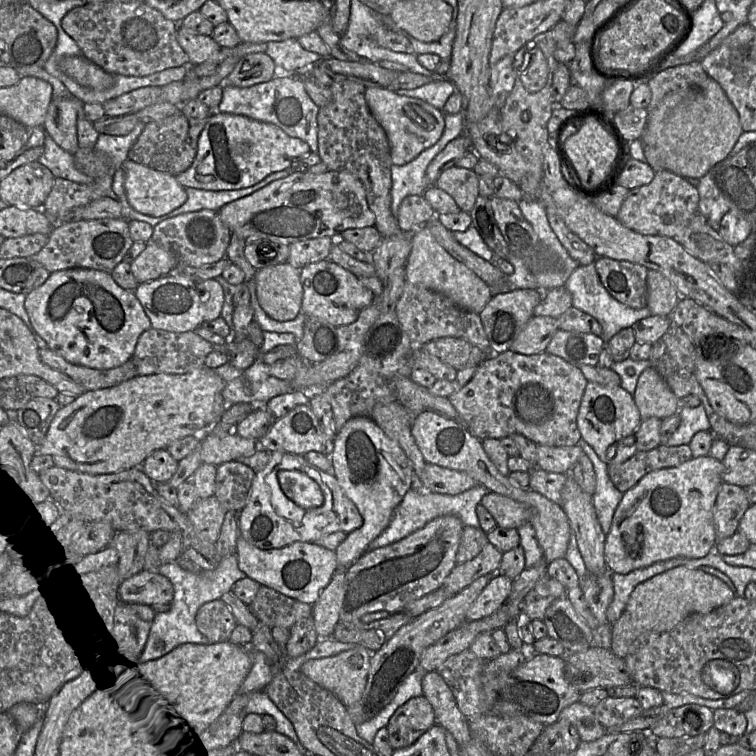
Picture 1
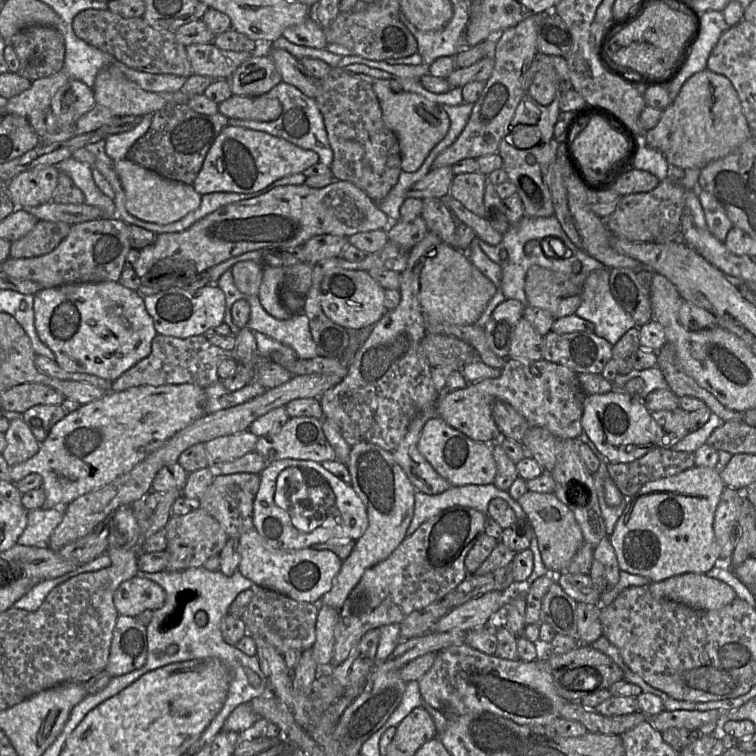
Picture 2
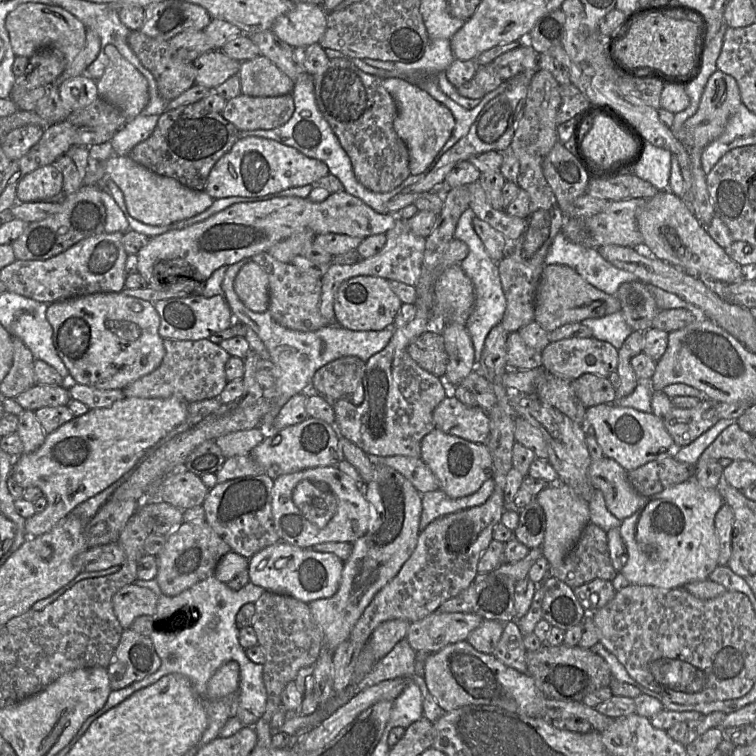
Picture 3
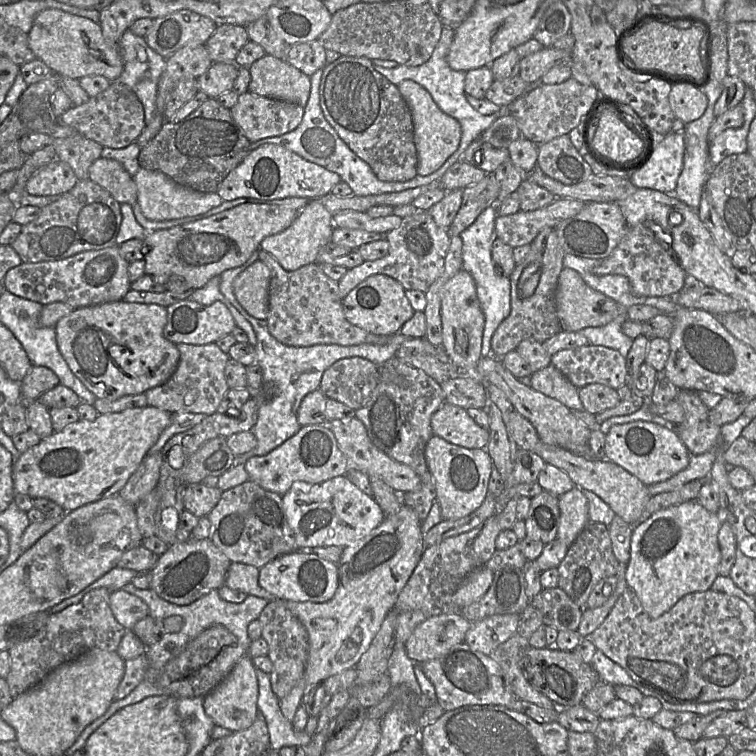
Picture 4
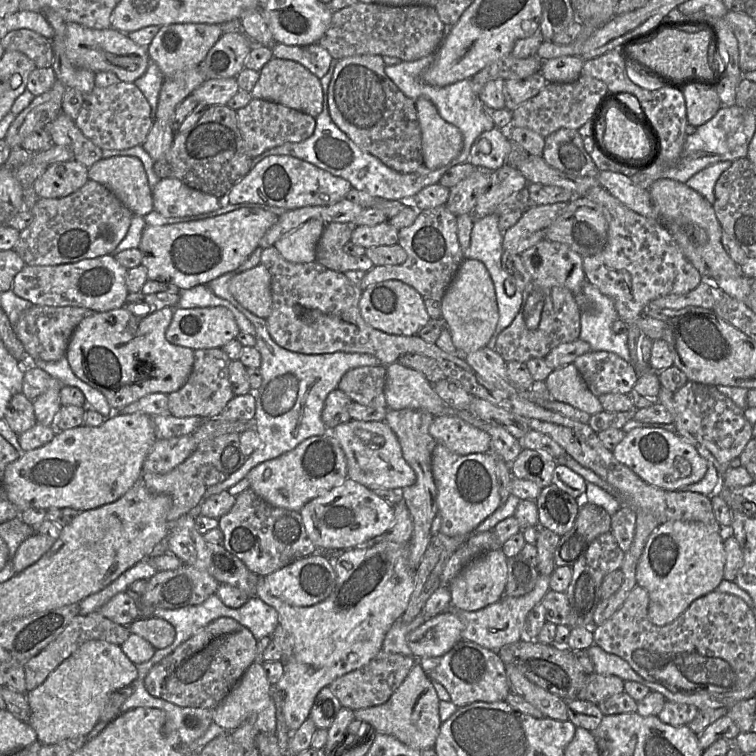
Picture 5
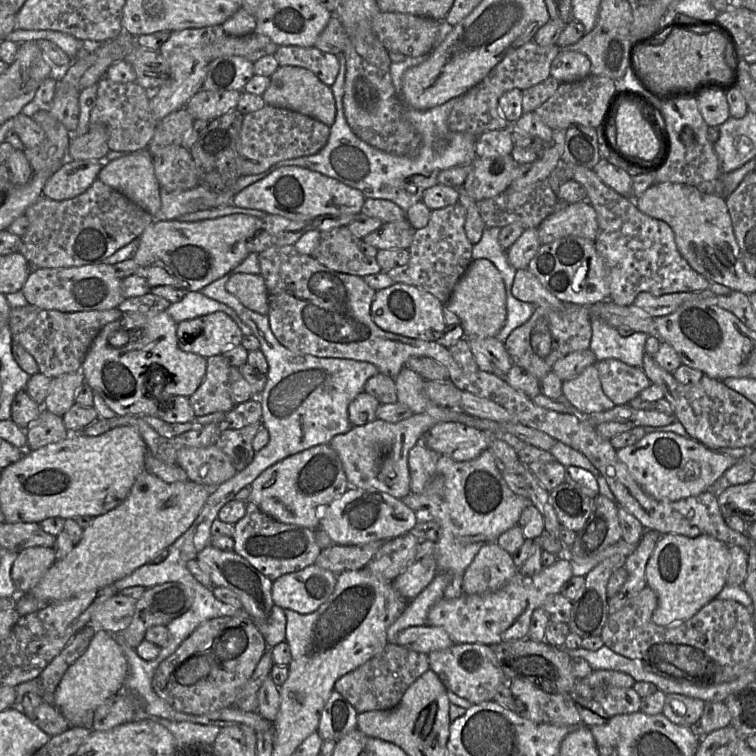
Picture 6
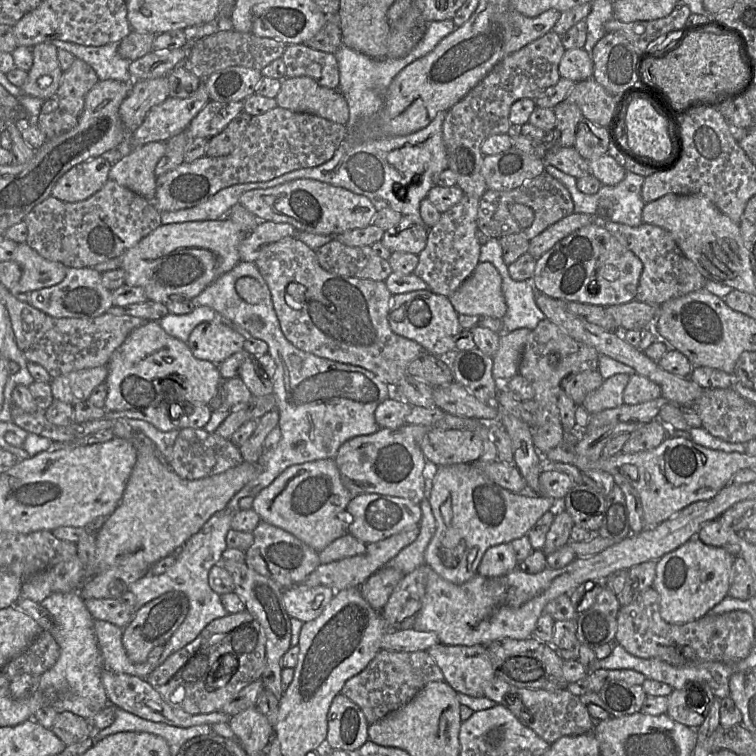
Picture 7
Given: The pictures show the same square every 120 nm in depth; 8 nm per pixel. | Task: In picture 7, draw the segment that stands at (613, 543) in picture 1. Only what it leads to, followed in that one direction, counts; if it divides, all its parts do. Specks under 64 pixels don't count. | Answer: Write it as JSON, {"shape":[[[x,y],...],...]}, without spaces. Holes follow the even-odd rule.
{"shape":[[[698,538],[669,552],[656,562],[656,575],[652,588],[658,592],[660,615],[669,624],[685,624],[705,616],[709,610],[729,594],[734,557],[723,548],[704,544]]]}

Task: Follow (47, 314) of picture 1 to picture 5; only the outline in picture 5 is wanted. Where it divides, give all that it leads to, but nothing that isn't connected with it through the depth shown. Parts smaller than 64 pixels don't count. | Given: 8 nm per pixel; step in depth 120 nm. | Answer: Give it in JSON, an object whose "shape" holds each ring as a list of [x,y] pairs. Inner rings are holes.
{"shape":[[[125,307],[94,312],[75,328],[66,351],[67,361],[78,378],[100,391],[113,410],[125,406],[152,393],[170,394],[179,390],[187,381],[194,364],[194,350],[171,344],[165,332],[172,320],[175,307],[154,309],[144,316],[137,316]]]}

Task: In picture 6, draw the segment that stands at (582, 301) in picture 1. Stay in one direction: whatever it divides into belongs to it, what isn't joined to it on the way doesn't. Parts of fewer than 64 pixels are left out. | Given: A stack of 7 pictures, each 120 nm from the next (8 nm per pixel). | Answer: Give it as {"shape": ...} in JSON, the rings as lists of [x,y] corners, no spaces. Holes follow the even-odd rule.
{"shape":[[[590,317],[590,324],[592,330],[590,350],[597,361],[614,359],[641,368],[648,334],[634,332],[628,337],[622,337],[617,328],[596,317]]]}

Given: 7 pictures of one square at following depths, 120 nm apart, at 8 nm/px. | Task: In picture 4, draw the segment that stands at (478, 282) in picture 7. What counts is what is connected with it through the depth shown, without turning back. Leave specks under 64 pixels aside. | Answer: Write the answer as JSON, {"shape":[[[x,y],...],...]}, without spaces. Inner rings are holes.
{"shape":[[[461,269],[443,286],[440,292],[440,307],[443,338],[441,347],[457,367],[473,372],[482,357],[485,318],[477,298],[475,281],[469,272]]]}

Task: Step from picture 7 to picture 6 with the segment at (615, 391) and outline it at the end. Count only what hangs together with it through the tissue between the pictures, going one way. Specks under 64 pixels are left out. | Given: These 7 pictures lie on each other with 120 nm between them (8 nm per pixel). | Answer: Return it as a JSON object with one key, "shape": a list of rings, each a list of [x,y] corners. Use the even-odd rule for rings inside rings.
{"shape":[[[594,365],[586,367],[574,379],[563,381],[562,396],[574,408],[586,415],[615,407],[615,404],[604,394]]]}

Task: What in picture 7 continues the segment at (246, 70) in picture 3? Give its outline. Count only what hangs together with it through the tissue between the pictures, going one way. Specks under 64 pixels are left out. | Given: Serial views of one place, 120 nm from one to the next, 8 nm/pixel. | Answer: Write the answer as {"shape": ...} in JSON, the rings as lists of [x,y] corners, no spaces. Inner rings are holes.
{"shape":[[[285,77],[275,100],[277,106],[293,112],[310,113],[342,125],[349,121],[343,95],[337,89],[320,86],[310,77]]]}

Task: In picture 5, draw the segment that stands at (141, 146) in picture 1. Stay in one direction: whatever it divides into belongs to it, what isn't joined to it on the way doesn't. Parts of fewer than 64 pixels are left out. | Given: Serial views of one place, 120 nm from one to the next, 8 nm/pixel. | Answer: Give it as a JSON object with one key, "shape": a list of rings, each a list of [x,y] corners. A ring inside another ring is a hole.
{"shape":[[[211,105],[205,109],[195,124],[174,134],[170,150],[162,159],[154,161],[153,169],[160,179],[176,178],[193,189],[219,199],[226,199],[232,187],[250,171],[253,165],[253,158],[247,154],[245,141],[238,128],[236,111],[226,105]]]}

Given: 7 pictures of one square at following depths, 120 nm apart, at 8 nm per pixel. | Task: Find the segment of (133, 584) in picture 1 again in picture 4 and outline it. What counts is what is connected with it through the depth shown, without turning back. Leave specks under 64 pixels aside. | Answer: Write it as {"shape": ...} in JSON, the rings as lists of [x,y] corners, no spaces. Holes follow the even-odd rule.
{"shape":[[[124,589],[111,592],[109,605],[116,620],[126,630],[131,630],[139,620],[149,615],[148,605]]]}

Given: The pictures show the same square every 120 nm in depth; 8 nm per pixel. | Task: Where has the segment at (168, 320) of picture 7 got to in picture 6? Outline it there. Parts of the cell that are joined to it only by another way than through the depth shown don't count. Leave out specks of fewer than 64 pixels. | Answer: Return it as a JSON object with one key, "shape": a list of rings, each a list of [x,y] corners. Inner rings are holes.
{"shape":[[[199,291],[186,292],[181,301],[170,303],[166,310],[176,323],[218,311],[226,313],[239,326],[244,335],[252,334],[252,330],[238,317],[232,308],[208,298]]]}

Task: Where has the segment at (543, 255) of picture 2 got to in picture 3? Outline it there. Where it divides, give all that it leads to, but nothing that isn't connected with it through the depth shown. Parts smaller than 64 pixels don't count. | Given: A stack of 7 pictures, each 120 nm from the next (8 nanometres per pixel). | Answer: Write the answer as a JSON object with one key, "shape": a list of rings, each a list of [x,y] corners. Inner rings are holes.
{"shape":[[[562,231],[555,236],[544,261],[545,265],[564,264],[573,268],[587,283],[610,295],[615,295],[622,283],[637,280],[634,274],[619,269],[605,260],[597,249],[569,241]]]}

